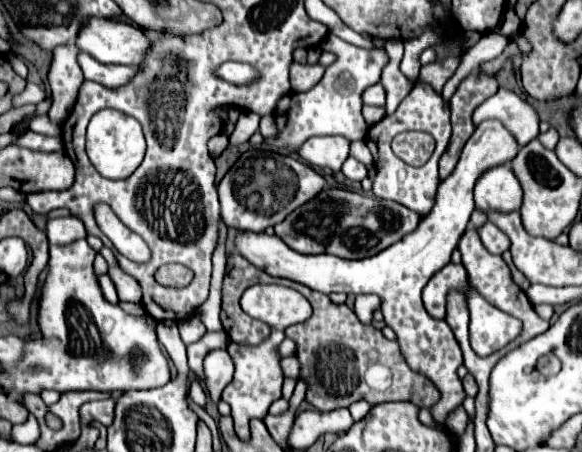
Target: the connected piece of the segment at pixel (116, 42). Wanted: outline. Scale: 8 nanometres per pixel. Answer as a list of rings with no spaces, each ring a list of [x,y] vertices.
[[[87,17],[87,21],[81,25],[81,33],[77,33],[75,45],[95,57],[101,63],[117,63],[117,65],[141,65],[143,57],[149,49],[149,39],[143,35],[137,25],[125,23],[125,21],[113,21],[113,19],[101,19],[101,17]]]

